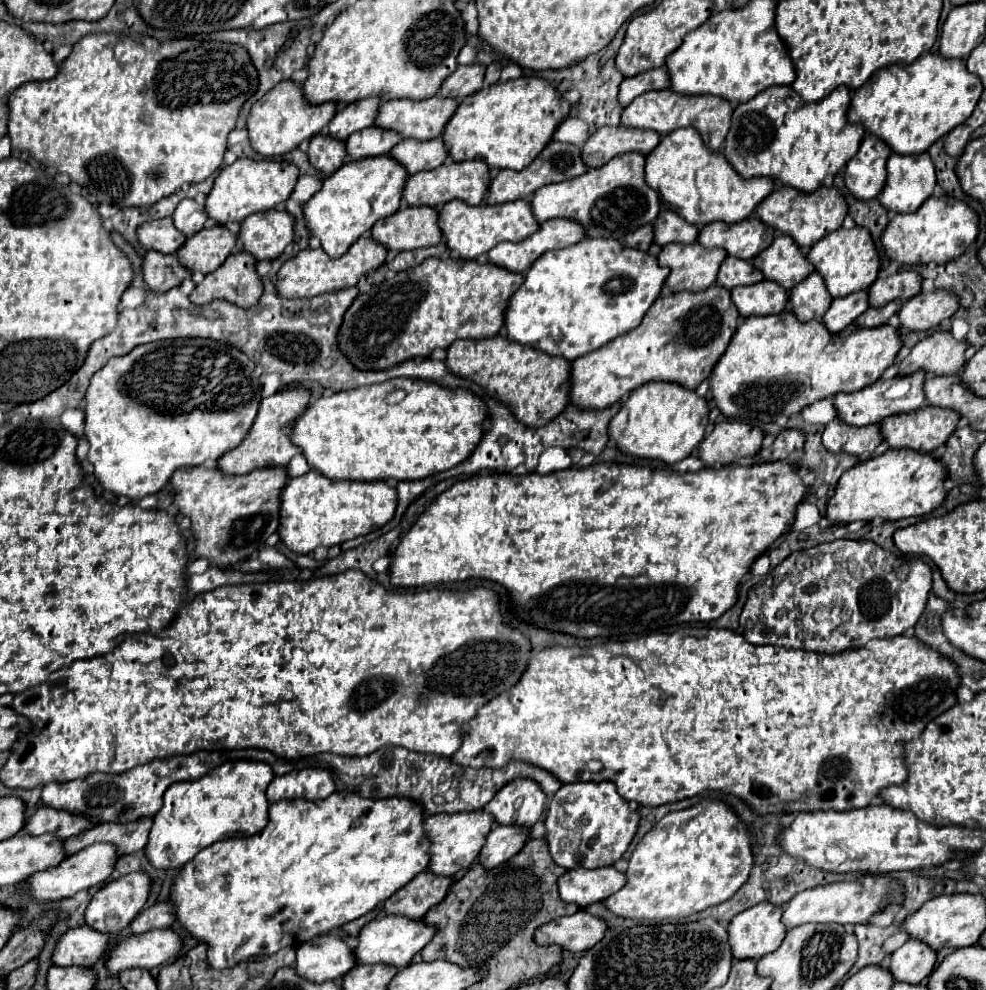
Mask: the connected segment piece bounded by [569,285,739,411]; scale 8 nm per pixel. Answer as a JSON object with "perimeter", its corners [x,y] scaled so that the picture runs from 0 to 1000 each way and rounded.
{"perimeter":[[[729,288],[707,296],[693,294],[668,300],[662,310],[658,310],[648,330],[579,367],[577,407],[593,415],[614,413],[660,385],[707,393],[711,385],[719,383],[723,369],[735,357],[747,322],[749,316],[741,306],[739,294]]]}

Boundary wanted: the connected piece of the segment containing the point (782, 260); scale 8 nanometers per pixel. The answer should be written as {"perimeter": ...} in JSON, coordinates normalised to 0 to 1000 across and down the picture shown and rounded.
{"perimeter":[[[788,237],[776,254],[764,260],[762,268],[774,276],[774,282],[786,284],[798,294],[825,276],[825,268],[816,262],[814,254],[796,237]]]}

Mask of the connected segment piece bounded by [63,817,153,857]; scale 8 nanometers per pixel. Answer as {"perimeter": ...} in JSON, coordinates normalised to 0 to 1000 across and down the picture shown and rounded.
{"perimeter":[[[151,825],[141,827],[137,831],[129,831],[129,833],[102,831],[102,833],[96,833],[88,839],[80,841],[80,843],[66,847],[64,856],[66,856],[68,864],[74,864],[94,852],[113,852],[119,856],[119,866],[125,866],[125,864],[137,862],[147,856],[153,833],[155,833],[155,829]]]}

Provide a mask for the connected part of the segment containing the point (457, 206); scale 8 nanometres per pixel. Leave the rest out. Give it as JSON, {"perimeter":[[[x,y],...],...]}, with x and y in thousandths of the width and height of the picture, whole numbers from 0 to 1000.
{"perimeter":[[[455,203],[445,211],[445,229],[455,254],[466,254],[468,262],[488,262],[496,252],[508,243],[530,243],[547,231],[547,225],[539,217],[534,203],[510,205],[510,207],[472,207],[470,203]]]}

